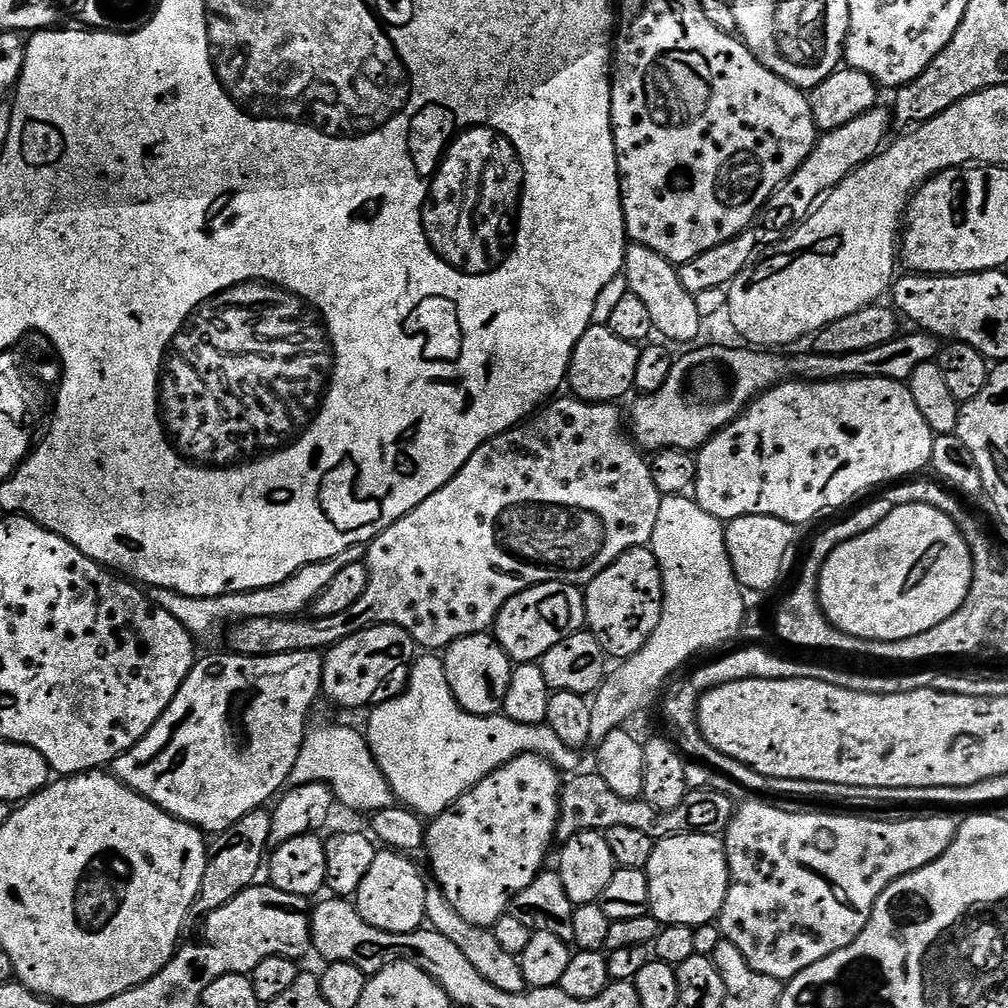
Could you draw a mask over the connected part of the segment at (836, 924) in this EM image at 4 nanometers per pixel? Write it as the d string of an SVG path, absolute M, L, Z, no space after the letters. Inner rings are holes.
M748 798L744 805L733 811L728 828L722 833L726 858L728 859L728 893L718 917L720 935L738 950L742 950L742 958L758 970L758 974L770 974L770 978L781 982L793 980L798 973L806 970L806 966L814 966L814 962L822 962L830 954L850 946L862 934L866 922L870 922L870 914L878 902L880 895L898 878L911 872L922 870L930 862L937 860L954 842L958 820L952 816L924 816L921 820L867 820L864 816L835 816L832 812L787 812L784 808L775 808L772 804L763 804L763 799Z

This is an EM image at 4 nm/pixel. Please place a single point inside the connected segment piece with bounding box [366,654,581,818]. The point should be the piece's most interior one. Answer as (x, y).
(431, 750)

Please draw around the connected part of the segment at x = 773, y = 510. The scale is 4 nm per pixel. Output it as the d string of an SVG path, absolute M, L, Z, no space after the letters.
M862 378L862 379L861 379L861 380L825 380L825 381L823 381L823 382L821 382L821 383L819 383L819 384L809 384L809 383L807 383L807 382L785 382L785 383L783 383L783 384L777 384L777 385L776 385L776 387L775 387L775 388L770 388L770 389L768 389L768 391L767 391L767 392L765 392L765 393L763 393L763 394L761 394L761 395L759 395L759 396L757 396L757 397L756 397L756 399L755 399L755 400L753 400L753 401L752 401L752 403L751 403L751 404L749 404L749 405L748 405L748 407L747 407L747 408L745 408L745 409L744 409L744 411L743 411L743 412L741 412L741 413L740 413L740 415L739 415L739 416L737 416L737 417L736 417L736 419L735 419L735 420L732 420L732 421L731 421L731 422L729 422L729 423L728 423L728 425L726 425L726 426L725 426L725 428L724 428L724 429L722 429L722 430L721 430L721 432L716 432L716 433L714 433L714 434L713 434L713 435L712 435L712 436L711 436L711 438L710 438L710 439L708 439L708 440L707 440L707 442L705 442L705 443L704 443L704 447L703 447L703 448L701 448L701 449L699 449L699 452L698 452L698 455L697 455L697 456L696 456L696 465L697 465L697 466L698 466L698 474L697 474L697 475L696 475L696 487L695 487L695 489L694 489L694 499L695 499L695 501L696 501L696 503L697 503L697 504L700 504L700 505L701 505L701 506L702 506L702 510L706 510L706 514L710 514L710 515L711 515L711 516L713 516L713 518L715 518L715 520L718 520L718 521L721 521L721 522L727 522L727 521L730 521L730 520L733 520L733 519L734 519L734 518L742 518L742 517L743 517L743 516L769 516L769 517L770 517L770 518L782 518L782 519L783 519L783 520L785 520L785 521L786 521L786 522L790 522L790 523L791 523L791 524L794 524L794 525L797 525L797 526L803 526L803 524L808 524L808 523L810 523L810 522L811 522L811 520L812 520L812 519L814 519L814 518L815 518L815 516L820 516L820 515L822 515L822 514L823 514L823 512L828 512L828 511L830 511L830 510L831 510L831 508L840 508L840 507L842 507L842 506L843 506L843 504L848 504L848 503L850 503L850 502L851 502L851 500L852 500L852 499L854 499L854 498L855 498L855 496L860 496L860 495L862 495L862 494L863 494L863 492L868 492L868 491L870 491L870 490L871 490L871 488L876 488L876 487L878 487L878 486L879 486L879 484L884 484L884 485L883 485L883 486L888 486L888 485L891 485L891 484L892 484L892 483L893 483L893 482L900 482L900 481L903 481L903 480L904 480L904 479L905 479L905 478L912 478L912 477L915 477L915 476L916 476L916 475L917 475L917 474L920 474L920 473L916 473L916 474L915 474L915 472L920 472L920 471L922 471L922 470L923 470L923 468L925 468L925 469L927 469L927 468L928 468L928 467L929 467L929 465L931 465L931 463L932 463L932 451L933 451L933 450L934 450L934 442L935 442L935 441L936 441L936 436L935 436L935 435L934 435L934 434L933 434L933 432L932 432L932 431L931 431L931 430L930 430L930 426L926 426L926 418L922 418L922 413L920 413L920 411L918 411L918 406L917 406L917 405L916 405L916 404L915 404L915 403L914 403L914 394L910 394L910 390L909 390L909 389L908 389L908 385L907 385L907 383L904 383L904 382L901 382L901 381L898 381L898 380L887 380L887 379L886 379L886 378Z

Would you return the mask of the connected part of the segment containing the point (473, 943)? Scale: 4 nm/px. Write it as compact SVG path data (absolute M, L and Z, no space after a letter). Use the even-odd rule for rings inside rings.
M438 886L429 887L426 894L426 920L435 931L450 938L450 942L454 942L454 946L458 946L462 954L466 954L467 960L474 965L474 970L478 970L478 974L482 974L486 982L498 986L498 990L506 990L506 994L528 991L529 986L522 974L518 957L514 954L506 954L506 950L502 950L502 945L499 944L498 938L494 938L491 928L480 928L459 916L444 897L444 891Z

